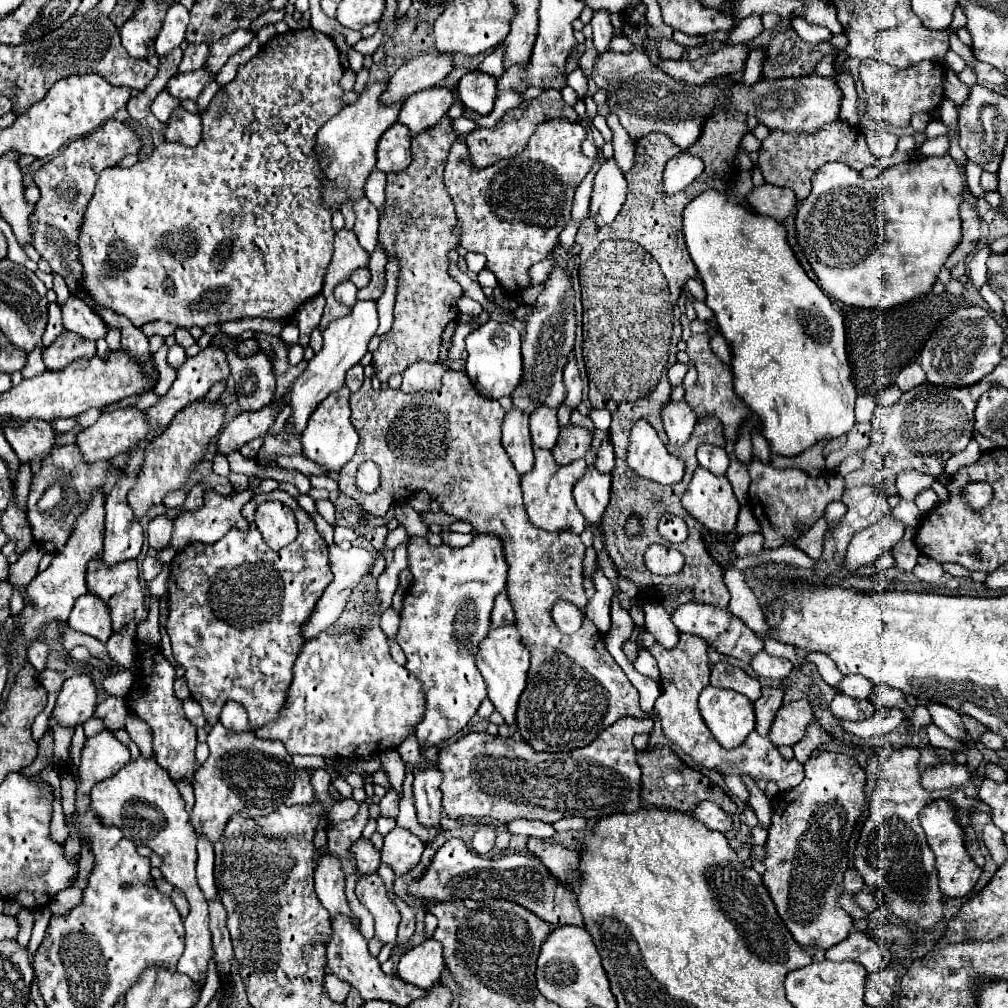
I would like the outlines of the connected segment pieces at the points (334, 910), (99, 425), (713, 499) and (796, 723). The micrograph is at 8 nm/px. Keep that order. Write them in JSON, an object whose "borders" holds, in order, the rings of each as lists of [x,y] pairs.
{"borders":[[[[329,852],[319,856],[319,864],[315,868],[315,894],[319,902],[329,910],[331,922],[343,914],[351,918],[353,926],[359,924],[359,918],[351,912],[347,898],[345,898],[345,878],[339,866],[339,860]]],[[[129,406],[101,414],[93,426],[77,434],[75,446],[85,462],[111,460],[127,452],[145,432],[149,430],[143,422],[143,410]]],[[[699,466],[687,492],[681,496],[683,508],[713,532],[731,532],[737,524],[739,502],[725,476],[715,476]]],[[[795,700],[795,702],[781,704],[771,724],[769,738],[775,746],[797,744],[805,736],[805,728],[811,720],[815,720],[815,716],[809,700]]]]}

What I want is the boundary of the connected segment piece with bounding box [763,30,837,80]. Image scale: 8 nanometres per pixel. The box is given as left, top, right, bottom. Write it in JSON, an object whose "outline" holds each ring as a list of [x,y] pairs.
{"outline":[[[783,30],[767,46],[767,62],[763,68],[763,78],[771,80],[783,76],[813,74],[815,64],[829,54],[837,54],[829,42],[809,44],[803,42],[795,34],[795,30]]]}

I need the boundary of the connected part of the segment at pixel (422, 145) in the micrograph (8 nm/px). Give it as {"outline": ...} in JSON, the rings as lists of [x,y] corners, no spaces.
{"outline":[[[449,116],[441,118],[431,130],[413,136],[413,162],[403,172],[389,172],[385,186],[385,204],[379,226],[379,244],[387,260],[399,260],[399,279],[393,311],[393,328],[381,336],[379,348],[373,352],[377,376],[387,382],[391,374],[401,374],[409,362],[437,362],[441,332],[449,322],[459,320],[457,300],[463,290],[448,272],[449,250],[459,246],[453,234],[457,218],[453,202],[443,186],[443,170],[447,154],[459,134],[453,130]]]}

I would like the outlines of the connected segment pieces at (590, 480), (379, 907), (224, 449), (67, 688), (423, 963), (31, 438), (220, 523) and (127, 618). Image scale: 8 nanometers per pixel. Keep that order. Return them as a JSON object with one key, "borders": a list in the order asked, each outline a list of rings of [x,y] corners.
{"borders":[[[[587,466],[585,474],[577,480],[573,494],[579,510],[589,524],[601,524],[601,512],[609,504],[611,474],[601,474],[595,466]]],[[[377,872],[357,874],[355,894],[357,894],[359,902],[375,918],[375,936],[385,944],[395,942],[401,914],[399,914],[397,906],[393,904],[393,900],[389,898],[383,878]]],[[[277,402],[277,404],[269,404],[269,408],[263,408],[261,412],[243,412],[239,416],[235,416],[219,434],[217,452],[227,456],[227,454],[239,450],[249,440],[263,436],[271,428],[271,424],[275,422],[275,418],[283,406],[285,406],[285,402]]],[[[75,674],[63,682],[57,696],[55,708],[49,716],[49,730],[53,730],[51,720],[63,728],[77,728],[89,720],[97,706],[97,690],[89,674]]],[[[433,938],[417,946],[411,946],[399,956],[397,976],[407,984],[429,990],[433,984],[439,982],[439,976],[445,968],[441,954],[443,954],[443,948]]],[[[27,420],[17,426],[1,426],[1,430],[21,462],[45,458],[55,446],[55,434],[45,420]]],[[[273,479],[262,480],[261,484],[254,490],[245,490],[245,492],[237,492],[235,496],[219,496],[215,494],[213,490],[207,490],[205,496],[203,496],[203,506],[193,510],[193,512],[183,512],[175,518],[173,522],[173,534],[171,534],[171,548],[173,550],[181,550],[185,546],[189,546],[191,542],[207,542],[207,544],[213,544],[217,542],[219,538],[223,538],[235,524],[237,520],[241,518],[241,508],[247,504],[249,498],[253,498],[253,494],[266,494],[275,489],[285,490],[295,499],[299,496],[299,491],[295,486],[289,483],[281,483]]],[[[101,560],[89,564],[87,588],[89,588],[91,594],[101,598],[109,606],[113,632],[121,632],[129,622],[135,622],[139,626],[141,622],[147,620],[147,612],[149,610],[147,610],[147,604],[145,604],[145,594],[143,594],[141,584],[139,584],[139,568],[137,568],[135,560],[121,562],[121,564],[113,566],[113,568],[105,566]]]]}

